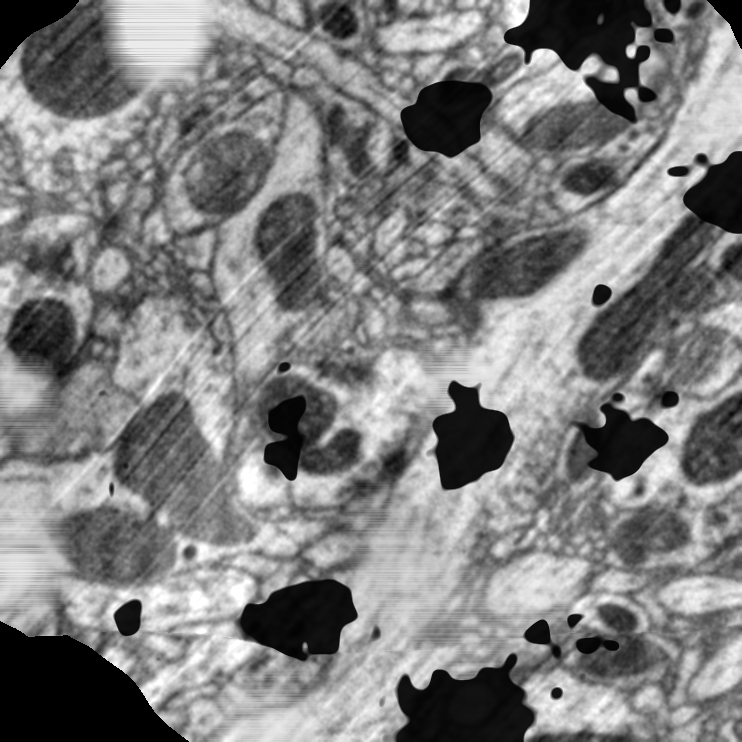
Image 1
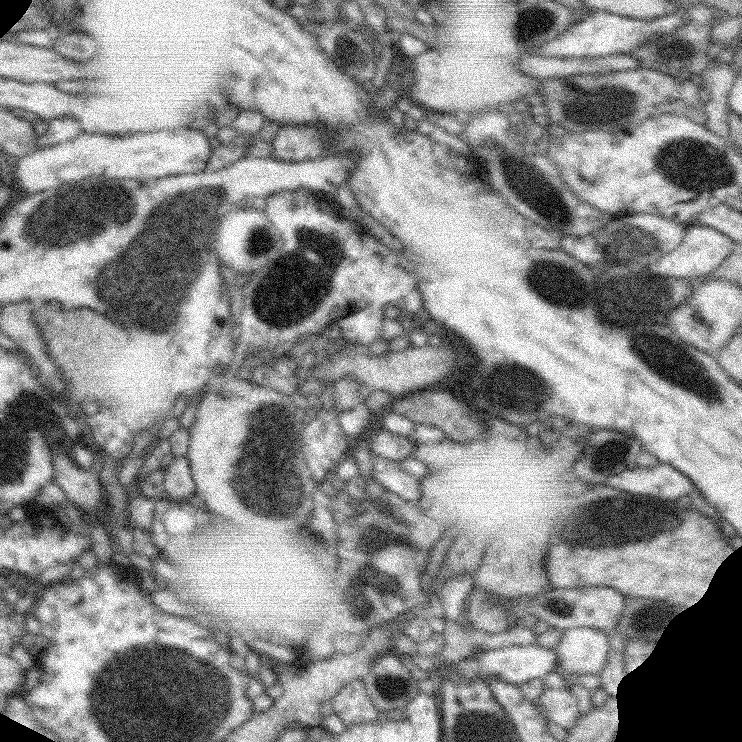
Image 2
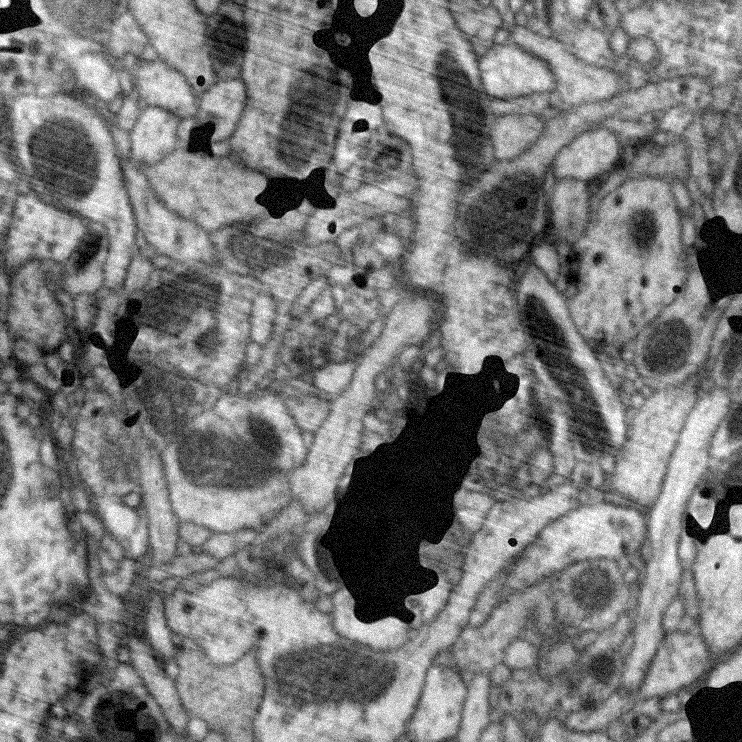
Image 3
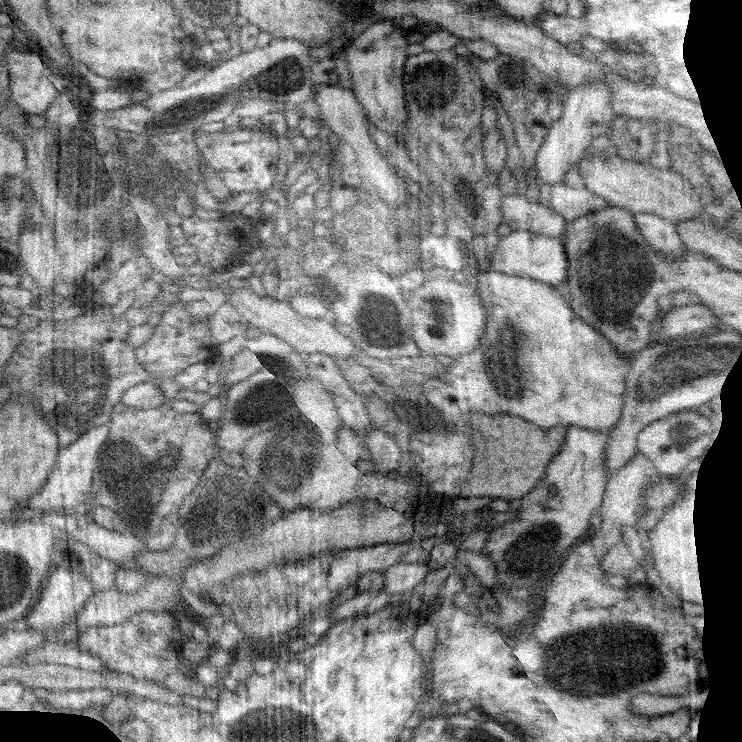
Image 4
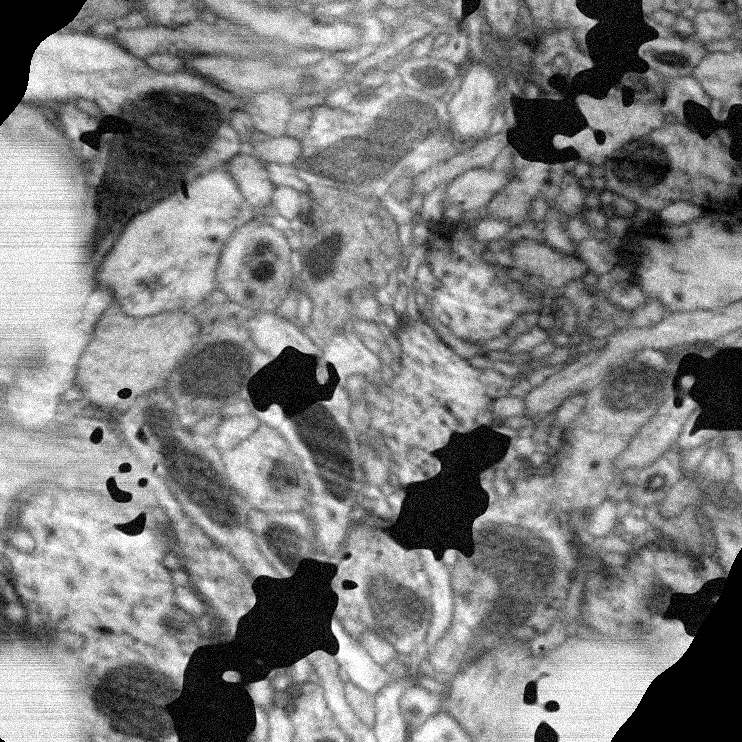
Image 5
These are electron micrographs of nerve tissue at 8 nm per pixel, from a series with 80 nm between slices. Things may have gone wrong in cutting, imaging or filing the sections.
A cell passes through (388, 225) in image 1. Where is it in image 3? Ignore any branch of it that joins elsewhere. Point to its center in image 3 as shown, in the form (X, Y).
(263, 321)

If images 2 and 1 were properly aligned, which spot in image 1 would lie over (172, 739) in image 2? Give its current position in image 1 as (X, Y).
(84, 16)

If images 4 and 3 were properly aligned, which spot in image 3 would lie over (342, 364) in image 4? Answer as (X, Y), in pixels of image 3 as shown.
(292, 522)

